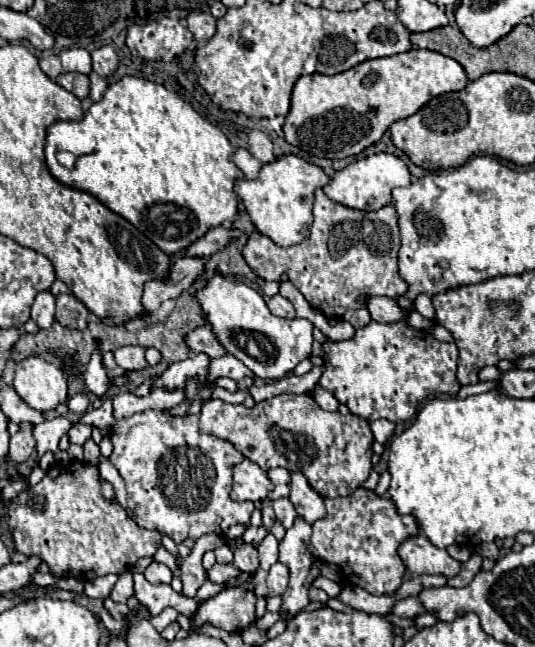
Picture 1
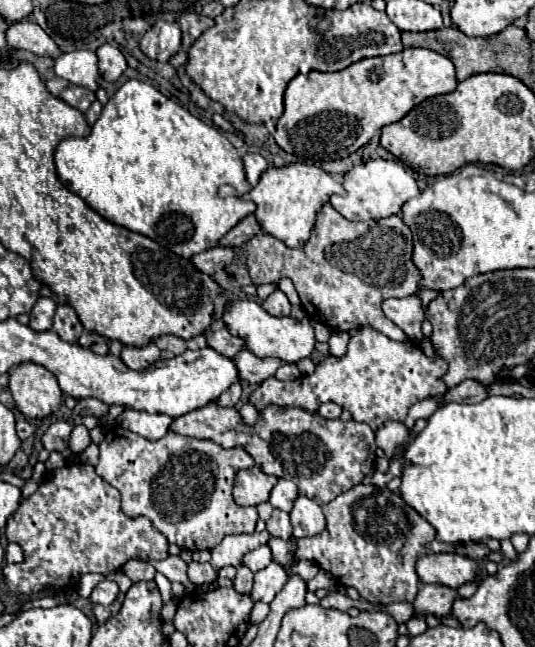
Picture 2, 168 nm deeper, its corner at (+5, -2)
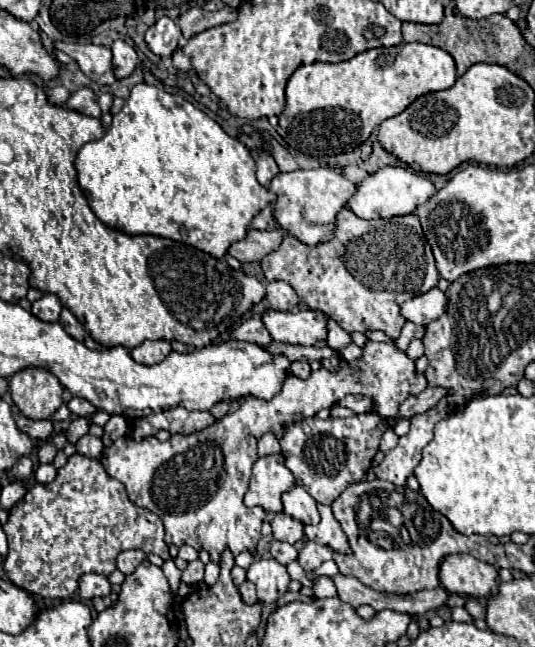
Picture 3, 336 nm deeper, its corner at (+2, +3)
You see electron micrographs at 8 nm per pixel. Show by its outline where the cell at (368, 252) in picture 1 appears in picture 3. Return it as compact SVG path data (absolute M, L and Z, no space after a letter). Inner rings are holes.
M343 208L337 218L337 234L331 242L319 246L307 246L299 242L295 236L285 234L279 250L267 254L261 260L265 278L283 280L293 286L299 294L301 304L307 308L327 312L343 330L347 332L367 332L367 330L381 330L393 340L399 338L403 324L407 322L401 314L401 304L429 292L437 286L439 272L435 268L435 258L431 246L421 230L419 218L415 214L395 216L395 218L377 218L377 220L363 220L355 216L349 208Z

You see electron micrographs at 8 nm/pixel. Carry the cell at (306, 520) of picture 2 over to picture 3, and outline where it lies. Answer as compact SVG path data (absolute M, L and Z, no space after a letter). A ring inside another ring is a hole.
M319 504L319 514L321 514L321 522L317 526L305 526L305 536L309 540L313 540L315 544L333 548L339 554L351 554L347 536L343 532L341 524L335 520L331 506Z

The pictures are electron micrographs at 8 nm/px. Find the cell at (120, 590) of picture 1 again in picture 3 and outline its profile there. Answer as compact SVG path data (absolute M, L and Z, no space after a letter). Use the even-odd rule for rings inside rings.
M83 574L79 576L79 588L77 588L77 594L83 598L83 600L91 600L95 596L107 596L111 592L111 584L105 576L99 576L99 574Z

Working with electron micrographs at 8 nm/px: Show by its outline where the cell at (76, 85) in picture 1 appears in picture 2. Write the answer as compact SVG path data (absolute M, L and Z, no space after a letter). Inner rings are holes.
M68 85L66 89L62 89L60 93L60 99L64 99L70 107L78 109L78 111L86 111L90 107L90 103L96 99L94 91L90 91L88 87L82 87L82 85Z

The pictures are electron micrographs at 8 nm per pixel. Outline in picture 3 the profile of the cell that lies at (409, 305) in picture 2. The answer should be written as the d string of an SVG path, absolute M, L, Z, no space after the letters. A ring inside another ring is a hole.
M433 288L427 294L415 296L409 302L405 302L401 306L401 312L409 322L427 326L429 322L437 320L445 312L445 308L447 308L445 292L441 292L439 288Z

